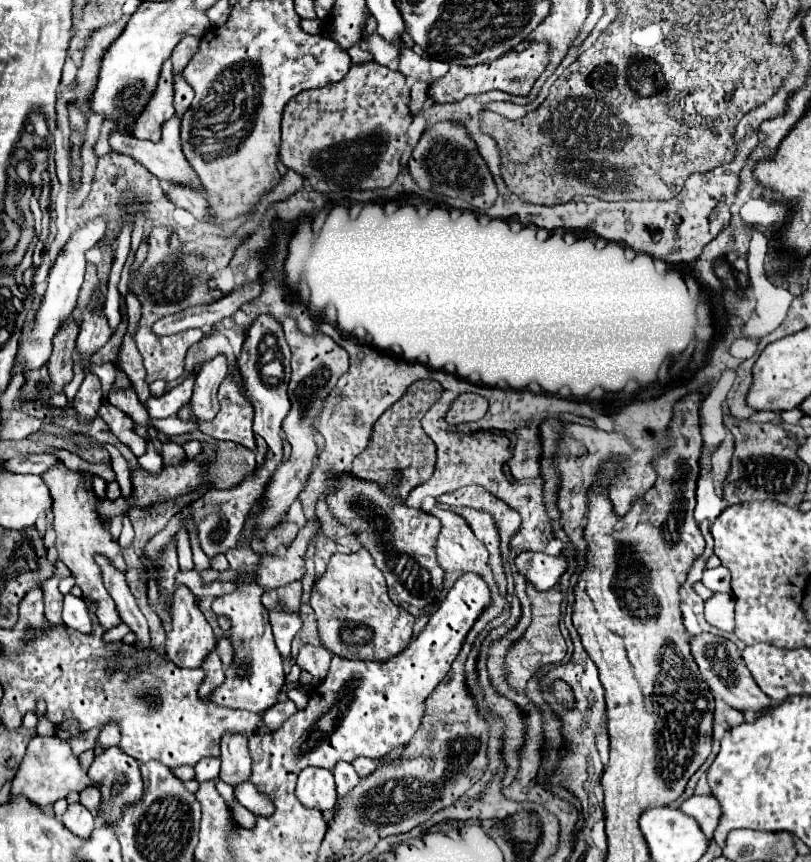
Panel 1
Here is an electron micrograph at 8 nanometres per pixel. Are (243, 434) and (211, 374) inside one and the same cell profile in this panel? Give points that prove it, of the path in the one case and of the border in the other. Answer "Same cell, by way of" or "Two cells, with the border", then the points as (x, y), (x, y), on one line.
Two cells, with the border (198, 423), (213, 420), (216, 417), (216, 414), (219, 412), (217, 393), (221, 383), (229, 375)

